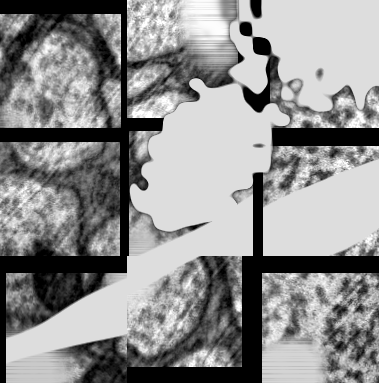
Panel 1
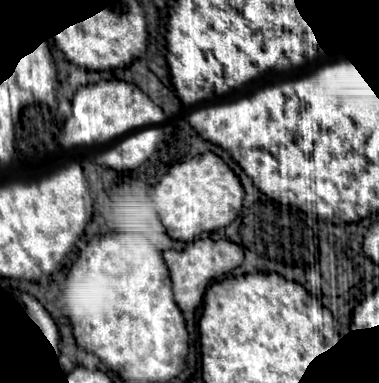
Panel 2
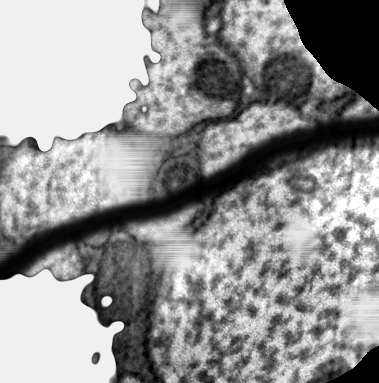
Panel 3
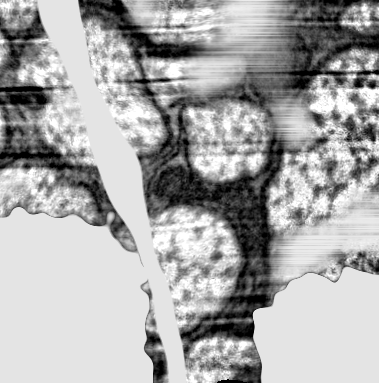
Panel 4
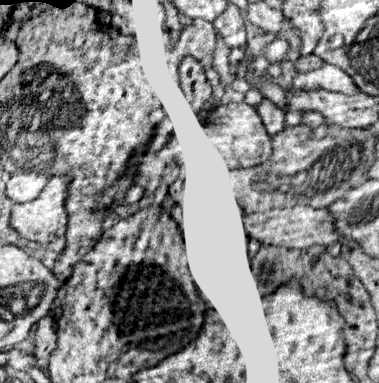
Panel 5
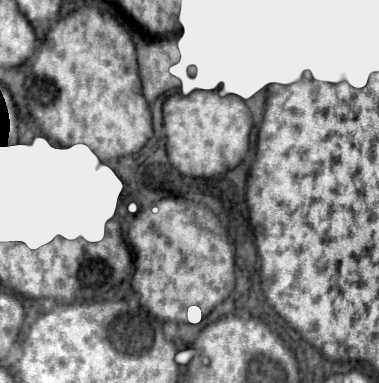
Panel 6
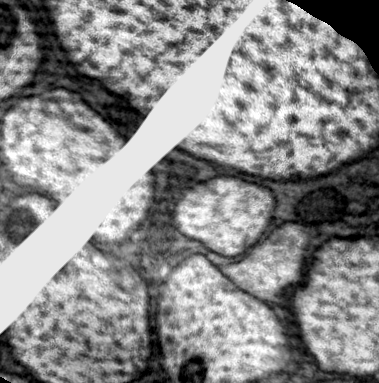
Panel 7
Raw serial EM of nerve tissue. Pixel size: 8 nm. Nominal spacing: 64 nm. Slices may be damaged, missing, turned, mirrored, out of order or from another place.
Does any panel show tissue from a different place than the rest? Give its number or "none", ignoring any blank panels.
5

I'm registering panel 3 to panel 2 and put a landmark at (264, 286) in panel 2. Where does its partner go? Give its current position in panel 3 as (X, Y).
(70, 267)

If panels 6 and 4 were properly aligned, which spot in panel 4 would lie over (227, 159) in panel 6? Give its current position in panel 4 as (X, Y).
(249, 169)

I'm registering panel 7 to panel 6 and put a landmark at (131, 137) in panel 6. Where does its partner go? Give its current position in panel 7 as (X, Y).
(187, 277)

